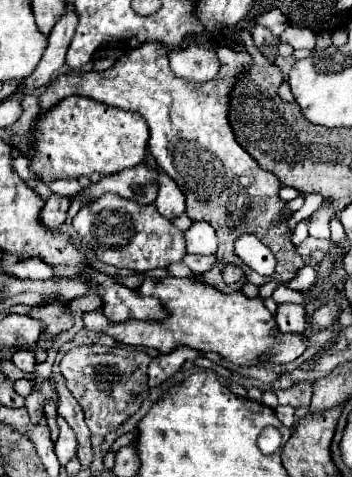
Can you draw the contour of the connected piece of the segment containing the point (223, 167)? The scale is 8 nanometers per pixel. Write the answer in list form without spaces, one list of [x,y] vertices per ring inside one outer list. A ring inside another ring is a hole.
[[[148,42],[130,50],[126,58],[120,58],[104,72],[56,78],[40,96],[40,108],[48,110],[62,98],[78,94],[112,108],[138,112],[150,128],[148,152],[186,194],[186,214],[190,220],[206,220],[216,230],[216,264],[238,264],[246,272],[248,282],[256,286],[270,282],[270,278],[256,274],[234,252],[234,242],[242,234],[254,234],[260,242],[270,242],[270,250],[276,256],[274,278],[292,278],[306,262],[292,244],[292,230],[288,226],[290,216],[278,220],[286,206],[280,198],[282,184],[278,184],[278,178],[272,172],[262,170],[238,144],[228,120],[230,90],[234,90],[234,82],[242,72],[246,72],[246,66],[250,66],[250,54],[220,46],[216,56],[222,68],[218,78],[206,84],[188,84],[172,74],[166,46],[160,42]]]

